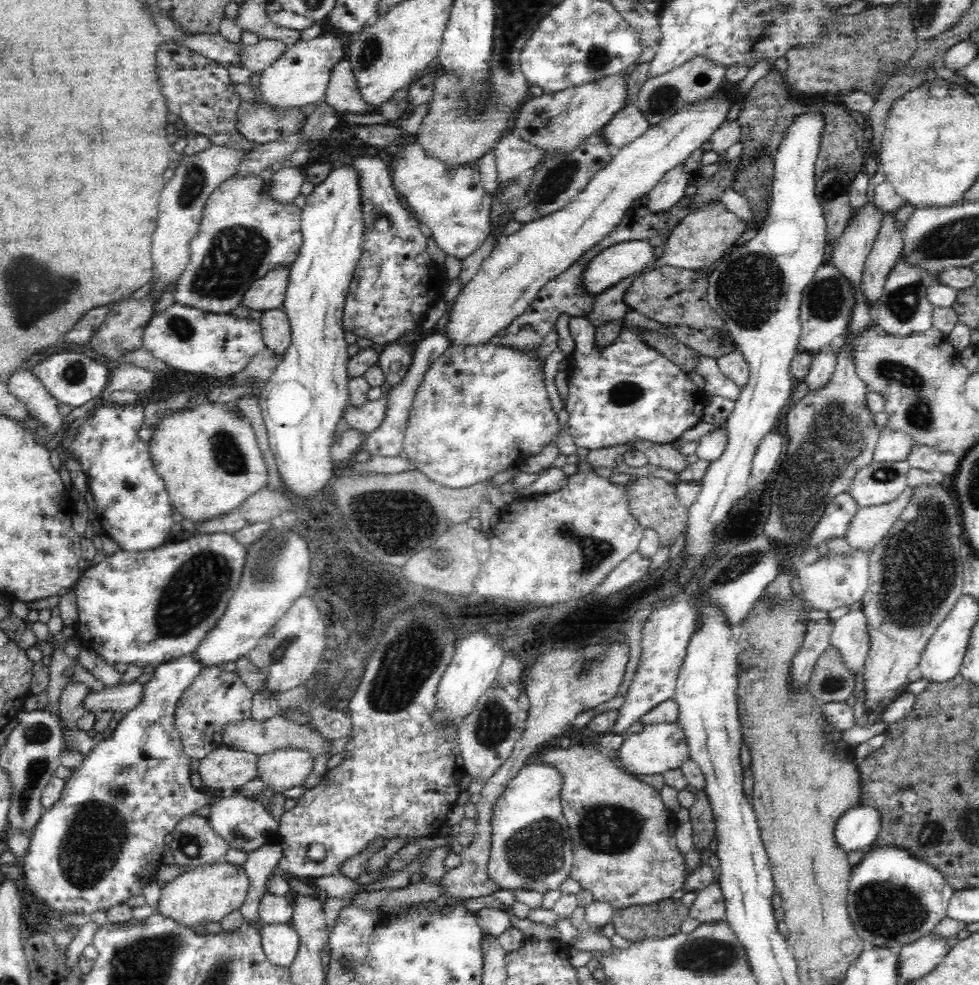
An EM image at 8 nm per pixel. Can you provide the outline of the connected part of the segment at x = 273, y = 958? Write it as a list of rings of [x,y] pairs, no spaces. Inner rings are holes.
[[[265,924],[260,928],[261,947],[266,958],[280,968],[288,968],[296,958],[299,936],[284,924]]]

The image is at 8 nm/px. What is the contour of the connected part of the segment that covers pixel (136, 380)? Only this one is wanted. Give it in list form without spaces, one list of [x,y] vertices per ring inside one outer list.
[[[126,362],[114,369],[110,369],[109,382],[106,384],[100,396],[106,397],[114,392],[134,392],[140,395],[146,393],[152,384],[154,374]]]

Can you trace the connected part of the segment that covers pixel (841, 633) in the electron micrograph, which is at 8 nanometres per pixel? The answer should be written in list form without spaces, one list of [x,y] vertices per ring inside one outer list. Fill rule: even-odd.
[[[862,610],[848,612],[836,618],[830,626],[830,647],[836,648],[845,666],[853,672],[863,672],[870,648],[870,637],[866,631],[866,616]]]

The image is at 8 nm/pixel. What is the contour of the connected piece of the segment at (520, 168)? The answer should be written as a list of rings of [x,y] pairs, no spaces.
[[[506,132],[498,140],[494,152],[498,170],[498,181],[505,183],[520,176],[540,162],[542,151],[518,138],[513,132]]]

